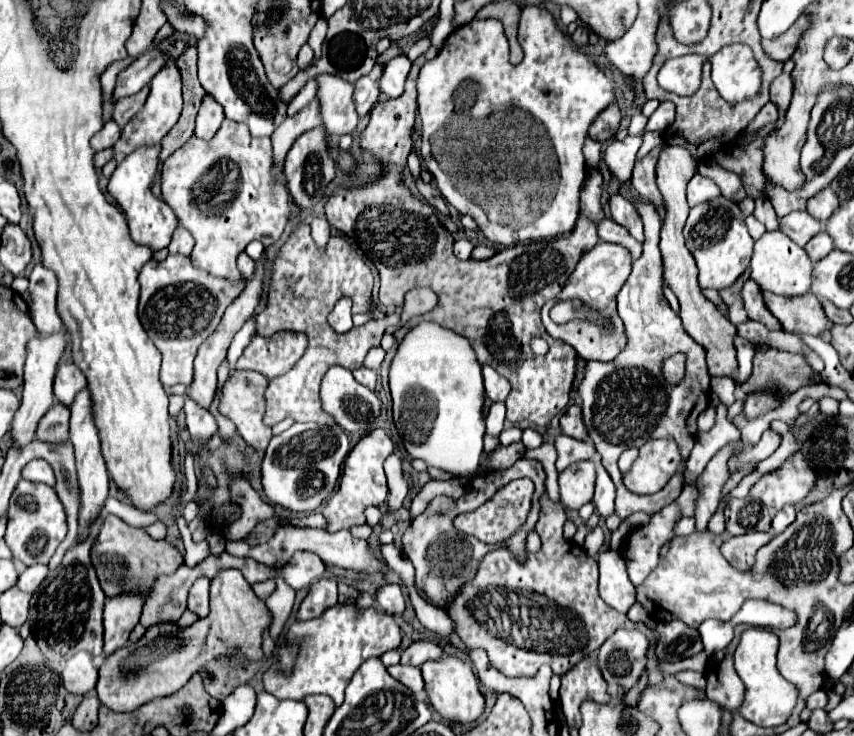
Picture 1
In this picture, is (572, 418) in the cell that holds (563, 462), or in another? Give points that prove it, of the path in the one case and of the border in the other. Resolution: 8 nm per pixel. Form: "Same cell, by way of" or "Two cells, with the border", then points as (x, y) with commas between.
Two cells, with the border (562, 433), (566, 434), (566, 436), (571, 436), (576, 440), (589, 440)

